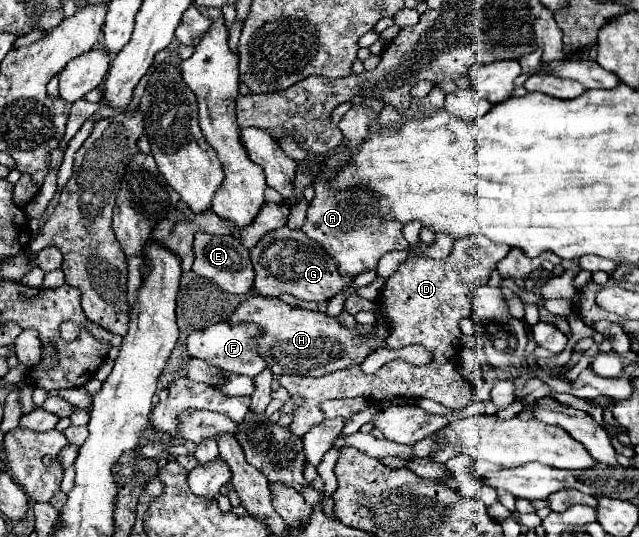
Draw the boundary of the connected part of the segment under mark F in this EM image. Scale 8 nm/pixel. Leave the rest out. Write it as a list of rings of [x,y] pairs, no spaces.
[[[218,322],[214,326],[204,328],[204,330],[194,330],[186,338],[186,352],[188,352],[188,356],[202,358],[202,360],[226,370],[226,372],[255,377],[266,368],[264,360],[254,350],[254,338],[258,334],[260,334],[258,326],[250,326],[250,324],[230,326],[228,322]]]

